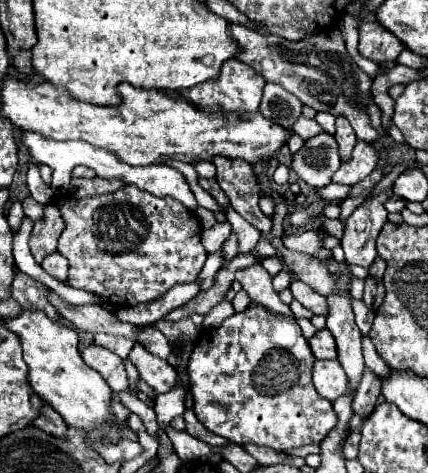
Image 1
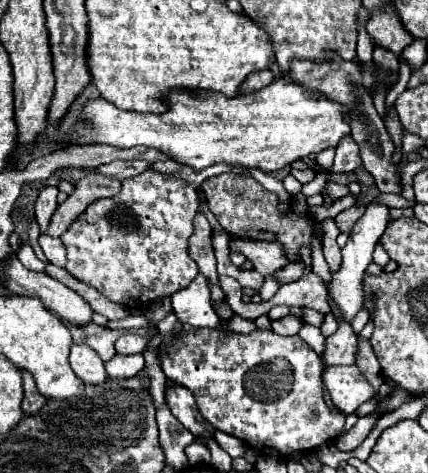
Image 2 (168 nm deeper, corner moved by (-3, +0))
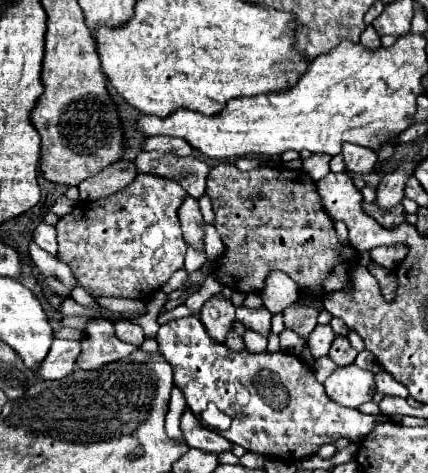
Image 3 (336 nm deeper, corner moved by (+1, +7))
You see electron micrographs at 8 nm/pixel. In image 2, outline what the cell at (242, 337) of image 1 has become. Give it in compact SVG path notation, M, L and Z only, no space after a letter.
M196 329L168 347L162 359L162 371L168 379L188 387L196 397L198 411L216 429L246 441L262 455L288 457L292 451L312 451L320 445L334 441L344 427L344 415L332 411L324 401L322 371L324 363L320 355L304 343L298 335L282 337L270 329L254 329L248 335L228 333L220 329Z

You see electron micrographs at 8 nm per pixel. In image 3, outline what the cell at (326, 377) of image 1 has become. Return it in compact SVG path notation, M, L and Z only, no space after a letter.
M356 364L338 368L326 382L326 394L348 408L358 408L364 402L370 402L376 394L374 374L358 368Z

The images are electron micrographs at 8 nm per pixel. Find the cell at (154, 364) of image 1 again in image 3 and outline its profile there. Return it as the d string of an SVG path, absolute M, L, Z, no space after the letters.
M190 410L184 412L180 428L182 428L184 440L186 440L186 444L190 448L198 448L202 452L212 452L212 454L222 454L222 452L230 452L232 450L232 444L226 438L222 438L214 430L204 428L202 422Z

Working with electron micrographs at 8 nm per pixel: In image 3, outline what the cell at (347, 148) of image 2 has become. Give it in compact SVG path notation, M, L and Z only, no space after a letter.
M344 144L342 146L342 156L344 156L346 168L354 174L372 172L372 166L376 162L376 152L370 152L368 148L354 146L354 144Z

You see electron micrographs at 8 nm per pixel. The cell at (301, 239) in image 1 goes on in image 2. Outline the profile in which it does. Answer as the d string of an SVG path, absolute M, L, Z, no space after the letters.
M230 239L230 251L246 255L262 275L272 275L290 263L286 249L278 241L250 241L250 239Z

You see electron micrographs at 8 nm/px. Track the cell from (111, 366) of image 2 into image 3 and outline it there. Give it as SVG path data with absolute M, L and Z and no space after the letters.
M92 318L82 332L82 356L78 356L78 368L82 370L96 370L108 362L128 356L134 350L130 344L114 336L114 324L108 318Z

